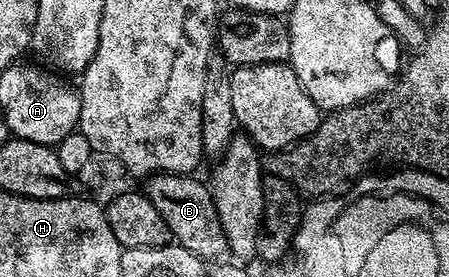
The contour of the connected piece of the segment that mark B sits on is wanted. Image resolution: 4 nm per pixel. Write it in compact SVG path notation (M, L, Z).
M159 172L149 175L145 179L144 193L148 200L152 200L152 204L156 204L156 212L160 212L160 216L164 216L164 224L168 224L171 239L177 245L183 246L197 258L218 260L228 250L224 228L220 224L220 216L216 212L216 204L210 194L209 185L205 181L197 182L196 179L197 177L189 174Z

